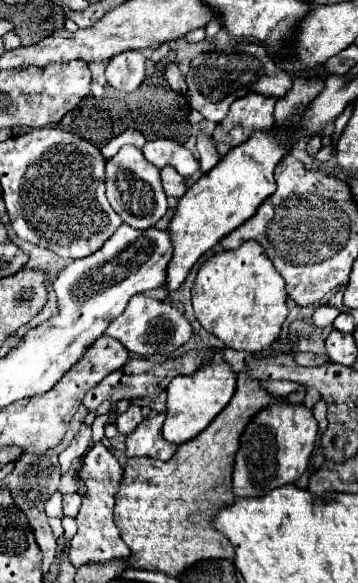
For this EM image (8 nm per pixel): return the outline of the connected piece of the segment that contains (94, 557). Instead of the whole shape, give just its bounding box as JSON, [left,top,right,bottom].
[69,443,131,567]

